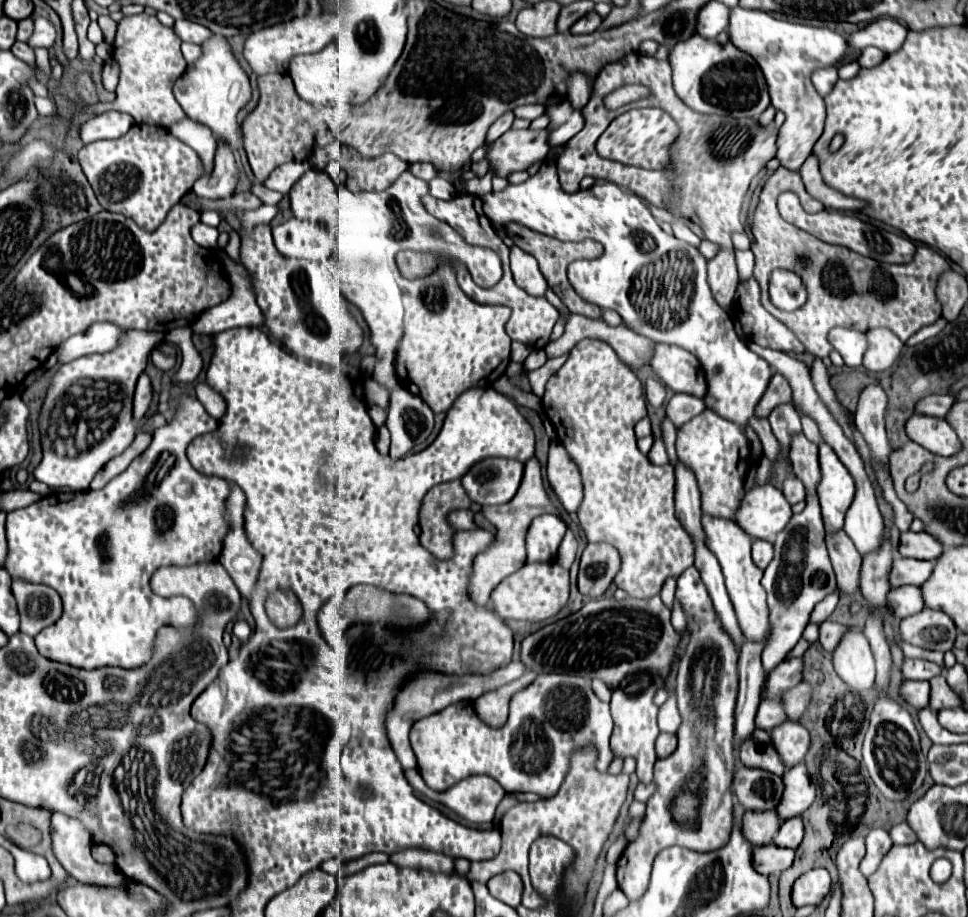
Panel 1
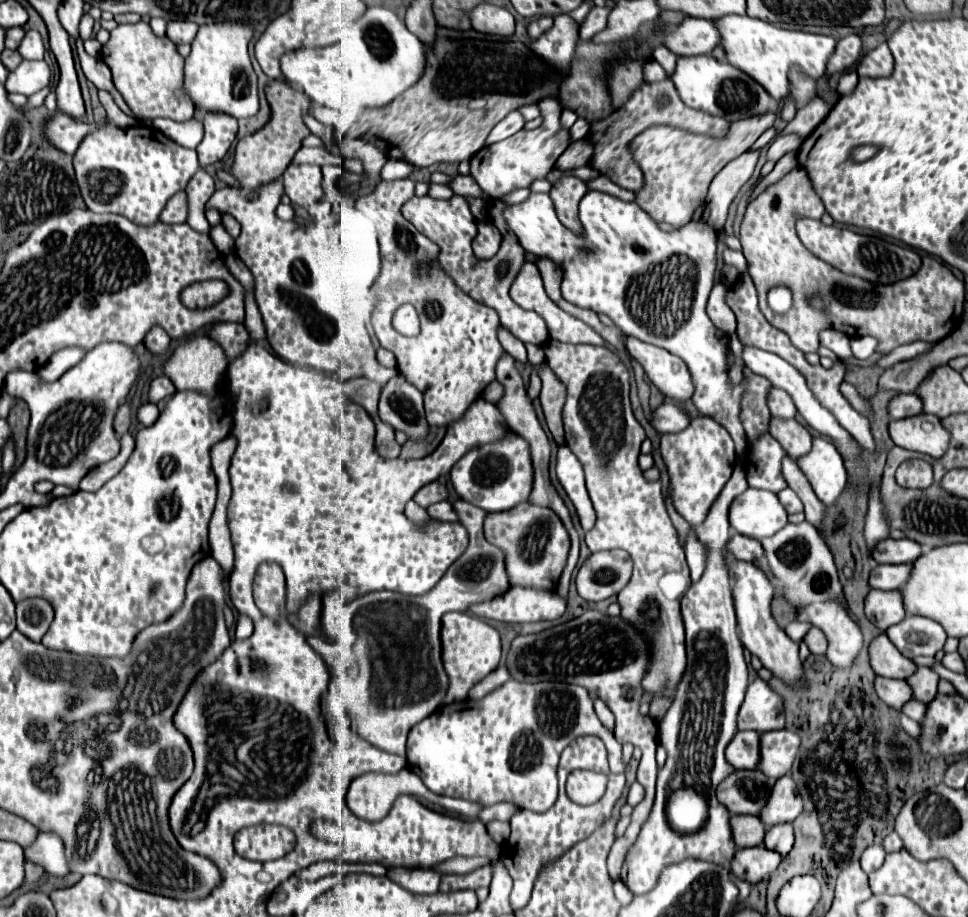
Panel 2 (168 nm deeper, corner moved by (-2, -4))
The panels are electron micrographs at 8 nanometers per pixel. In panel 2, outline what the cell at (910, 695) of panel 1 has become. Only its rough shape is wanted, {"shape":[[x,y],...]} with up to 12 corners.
{"shape":[[874,678],[874,690],[884,704],[900,710],[912,698],[904,680]]}

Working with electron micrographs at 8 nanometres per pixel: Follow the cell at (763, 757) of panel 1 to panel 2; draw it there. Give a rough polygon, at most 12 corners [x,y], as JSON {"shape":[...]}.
{"shape":[[736,732],[726,760],[736,770],[756,768],[760,734]]}

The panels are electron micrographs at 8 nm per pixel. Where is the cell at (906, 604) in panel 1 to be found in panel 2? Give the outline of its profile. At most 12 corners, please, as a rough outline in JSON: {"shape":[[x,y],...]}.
{"shape":[[870,590],[864,612],[886,630],[906,616],[900,592]]}

